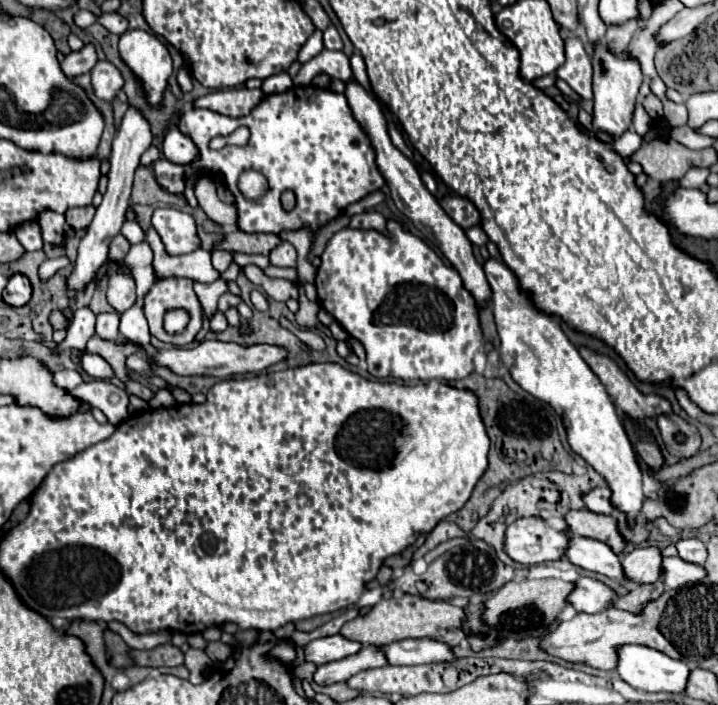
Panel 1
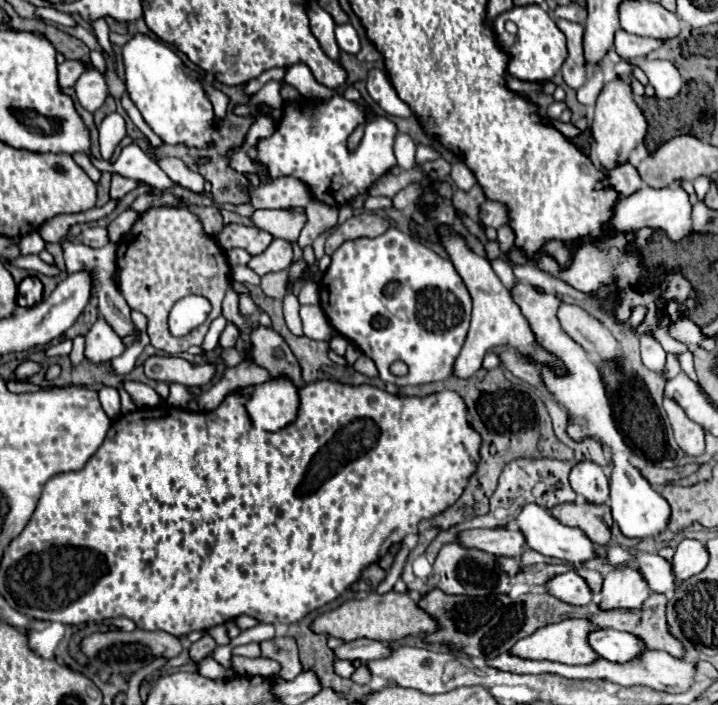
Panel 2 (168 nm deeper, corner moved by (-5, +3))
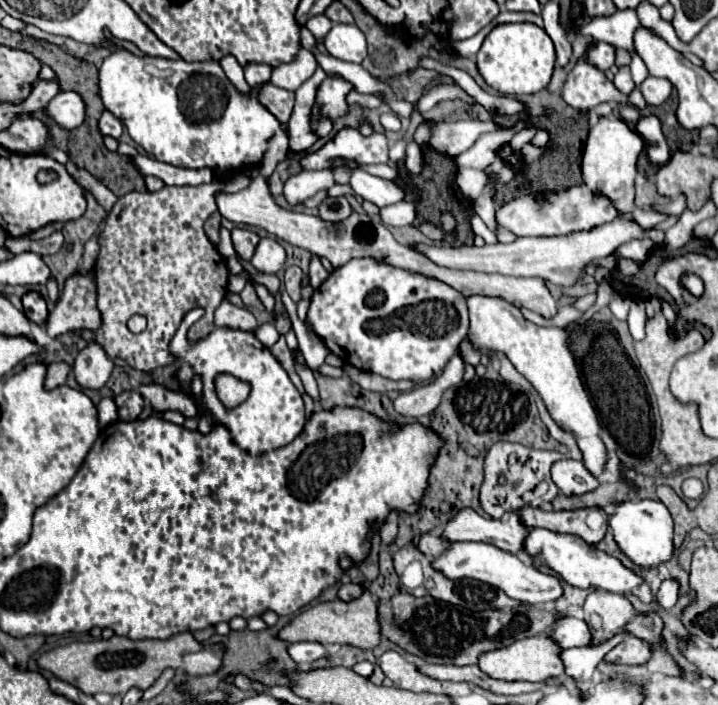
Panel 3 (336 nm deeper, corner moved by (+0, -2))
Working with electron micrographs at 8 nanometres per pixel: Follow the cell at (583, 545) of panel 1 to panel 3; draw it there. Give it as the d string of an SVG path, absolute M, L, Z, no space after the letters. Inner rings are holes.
M471 508L459 510L451 520L445 522L441 530L443 540L487 542L505 552L521 552L525 536L527 536L527 528L519 522L517 512L513 512L507 522L499 522L495 518L479 516Z

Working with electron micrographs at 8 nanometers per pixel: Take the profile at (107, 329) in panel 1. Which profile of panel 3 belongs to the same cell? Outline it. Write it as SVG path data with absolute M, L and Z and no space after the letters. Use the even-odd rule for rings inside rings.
M91 342L83 352L79 352L73 364L75 380L83 390L101 390L109 380L111 370L113 362L97 342Z

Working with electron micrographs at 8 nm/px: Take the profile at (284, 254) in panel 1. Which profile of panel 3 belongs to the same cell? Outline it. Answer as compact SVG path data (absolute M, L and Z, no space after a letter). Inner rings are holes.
M261 238L251 258L251 264L263 274L277 274L285 266L285 250L277 240Z

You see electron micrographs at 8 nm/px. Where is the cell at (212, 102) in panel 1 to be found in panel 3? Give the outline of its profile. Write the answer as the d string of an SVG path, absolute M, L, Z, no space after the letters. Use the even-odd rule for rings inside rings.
M301 28L301 50L297 52L297 56L291 62L279 64L273 70L271 84L295 92L307 78L311 78L317 68L317 60L309 52L311 46L315 46L315 36L307 28Z

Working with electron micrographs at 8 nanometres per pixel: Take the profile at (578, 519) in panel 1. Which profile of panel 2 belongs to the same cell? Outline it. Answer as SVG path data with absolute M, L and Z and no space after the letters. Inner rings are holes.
M578 494L574 502L556 505L550 513L560 523L582 529L596 545L608 545L612 527L612 513L608 505L592 505Z

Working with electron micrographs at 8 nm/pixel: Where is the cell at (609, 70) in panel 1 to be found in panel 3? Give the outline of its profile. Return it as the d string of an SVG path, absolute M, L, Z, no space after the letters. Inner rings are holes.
M599 118L595 126L589 130L589 138L583 150L583 162L581 162L581 174L583 182L589 186L593 194L599 194L607 198L609 202L615 202L615 208L619 212L635 214L635 220L639 218L641 210L635 206L635 190L633 190L633 174L637 174L637 156L645 148L643 138L633 132L621 118Z

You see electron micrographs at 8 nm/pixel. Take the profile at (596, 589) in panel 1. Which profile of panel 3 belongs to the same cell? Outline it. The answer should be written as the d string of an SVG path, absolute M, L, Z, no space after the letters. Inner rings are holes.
M451 542L449 548L431 562L431 566L435 570L439 570L445 578L481 580L481 582L487 582L491 586L501 588L509 598L515 598L515 600L527 602L527 604L555 602L563 594L563 588L555 576L539 572L533 564L519 560L517 554L499 550L497 546L483 544L483 542Z

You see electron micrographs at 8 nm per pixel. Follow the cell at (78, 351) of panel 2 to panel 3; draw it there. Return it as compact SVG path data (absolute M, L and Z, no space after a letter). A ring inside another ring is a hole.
M65 362L49 364L49 366L47 366L47 374L45 374L45 384L43 384L43 386L45 386L47 390L53 390L53 388L65 384L65 378L67 378L69 370L71 370L71 366L65 364Z

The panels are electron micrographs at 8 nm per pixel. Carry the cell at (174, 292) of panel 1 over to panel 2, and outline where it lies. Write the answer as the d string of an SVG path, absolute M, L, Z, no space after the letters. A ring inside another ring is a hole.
M184 207L148 209L138 217L130 233L124 235L122 241L118 243L116 265L120 269L118 289L132 309L146 313L148 335L156 349L168 355L178 355L182 351L188 351L188 347L192 345L202 345L210 321L220 315L220 303L224 299L226 289L232 283L232 277L230 277L230 265L226 253L218 247L214 237L204 233L196 215L192 215ZM186 295L206 297L212 305L212 311L200 327L196 327L190 335L178 339L170 335L166 319L170 307Z

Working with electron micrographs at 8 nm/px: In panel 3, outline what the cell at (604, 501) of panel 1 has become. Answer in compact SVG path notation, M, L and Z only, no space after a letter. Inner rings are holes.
M559 460L551 466L551 478L565 496L581 496L599 486L599 482L587 472L583 462Z

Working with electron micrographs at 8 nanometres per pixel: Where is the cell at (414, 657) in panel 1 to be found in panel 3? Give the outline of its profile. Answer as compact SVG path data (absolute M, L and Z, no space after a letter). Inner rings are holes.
M295 642L287 646L287 654L297 662L297 664L311 664L317 658L329 656L327 648L319 642Z

